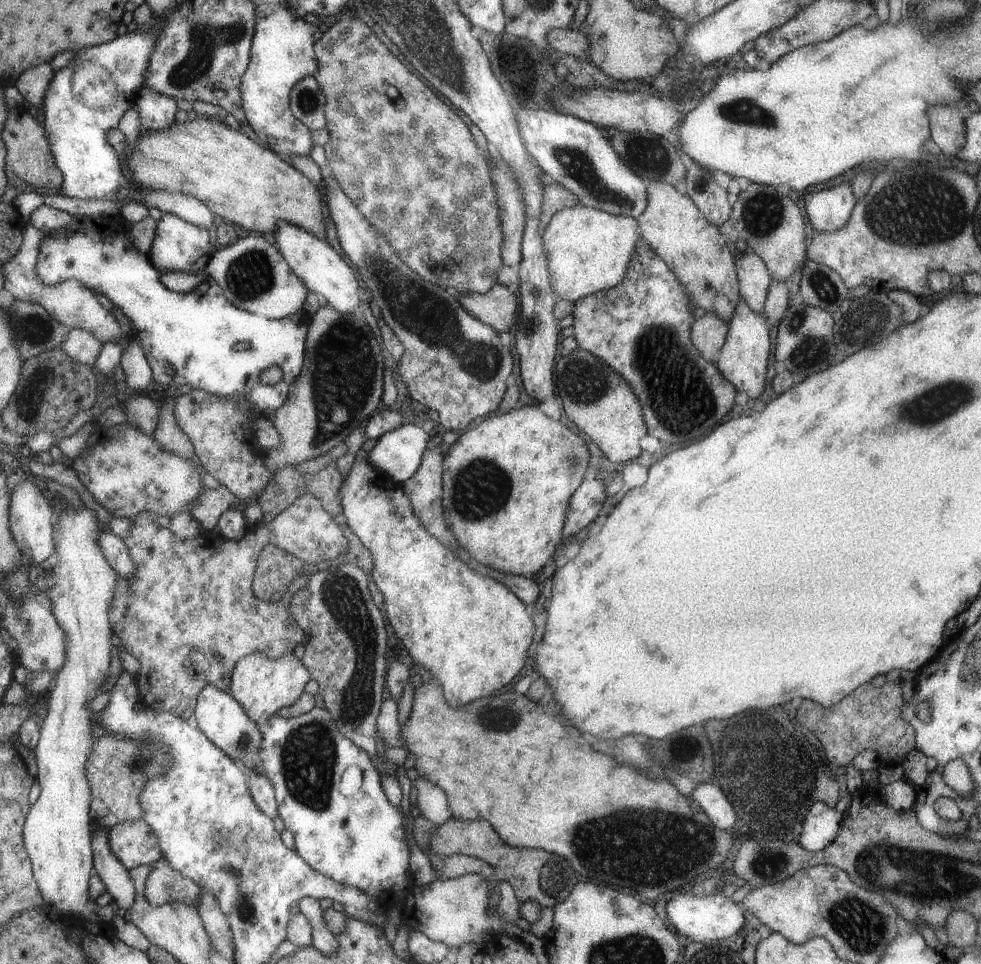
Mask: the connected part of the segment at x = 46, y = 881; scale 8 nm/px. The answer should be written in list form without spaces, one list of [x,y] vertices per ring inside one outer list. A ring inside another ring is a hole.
[[[69,506],[67,510],[64,510],[62,507],[59,508],[59,515],[57,518],[57,529],[58,529],[58,550],[55,556],[55,559],[51,561],[53,567],[53,574],[55,578],[50,581],[51,590],[52,590],[52,600],[54,600],[54,604],[56,604],[56,616],[60,618],[60,624],[64,626],[64,630],[68,632],[68,664],[66,664],[66,668],[59,675],[56,676],[56,685],[50,691],[47,701],[49,705],[49,713],[45,719],[43,728],[42,728],[42,738],[41,742],[38,746],[38,749],[35,751],[38,754],[39,766],[40,766],[40,774],[39,774],[39,782],[41,785],[42,794],[41,797],[37,800],[35,805],[32,808],[32,812],[30,812],[26,828],[25,828],[25,838],[26,845],[28,846],[28,852],[30,852],[32,861],[35,865],[35,876],[39,881],[39,888],[43,893],[44,899],[47,904],[54,908],[56,911],[60,913],[64,913],[65,915],[74,915],[81,919],[81,921],[87,922],[102,922],[102,918],[96,912],[94,912],[94,904],[96,905],[96,898],[92,896],[92,874],[96,870],[95,869],[95,832],[96,832],[96,824],[92,818],[92,782],[90,778],[88,778],[88,764],[90,763],[90,756],[92,756],[92,752],[95,752],[95,745],[98,740],[96,736],[94,736],[94,724],[96,723],[94,720],[94,710],[92,708],[88,708],[88,702],[90,700],[96,700],[98,696],[102,693],[102,688],[106,686],[110,675],[110,668],[112,668],[112,658],[114,658],[114,642],[112,642],[112,638],[114,638],[115,629],[112,628],[112,618],[111,618],[111,609],[112,602],[115,600],[116,588],[119,587],[119,579],[120,575],[115,570],[114,566],[110,564],[107,560],[107,557],[104,556],[104,550],[102,546],[100,546],[100,534],[102,534],[105,525],[101,524],[100,520],[98,520],[98,516],[94,510],[90,510],[90,508],[82,508],[78,510],[78,508],[72,508]]]

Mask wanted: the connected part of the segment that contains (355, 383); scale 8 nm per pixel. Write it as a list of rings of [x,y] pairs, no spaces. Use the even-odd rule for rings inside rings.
[[[321,304],[313,316],[310,316],[307,334],[307,348],[303,370],[291,384],[287,402],[274,412],[272,418],[281,438],[277,449],[263,449],[262,464],[272,475],[284,465],[299,465],[305,460],[318,458],[334,446],[338,446],[364,420],[372,416],[382,398],[382,376],[384,376],[384,356],[382,343],[370,330],[368,323],[356,316],[356,313],[338,312],[332,305]]]

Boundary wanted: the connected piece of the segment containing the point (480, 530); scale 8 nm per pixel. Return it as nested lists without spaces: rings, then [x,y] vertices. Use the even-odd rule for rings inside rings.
[[[522,406],[499,416],[490,416],[464,432],[444,460],[443,508],[450,530],[474,560],[497,571],[531,575],[554,554],[562,538],[571,496],[583,484],[590,454],[570,428],[544,416],[536,406]],[[480,458],[482,458],[482,514],[480,514]]]

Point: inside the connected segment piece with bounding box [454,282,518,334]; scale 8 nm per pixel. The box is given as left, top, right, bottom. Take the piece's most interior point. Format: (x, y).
(496, 307)

